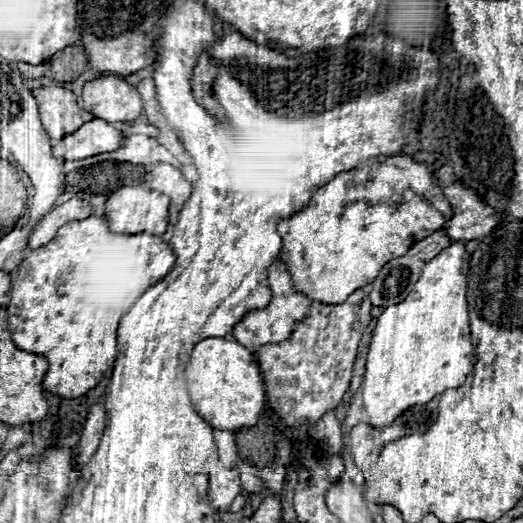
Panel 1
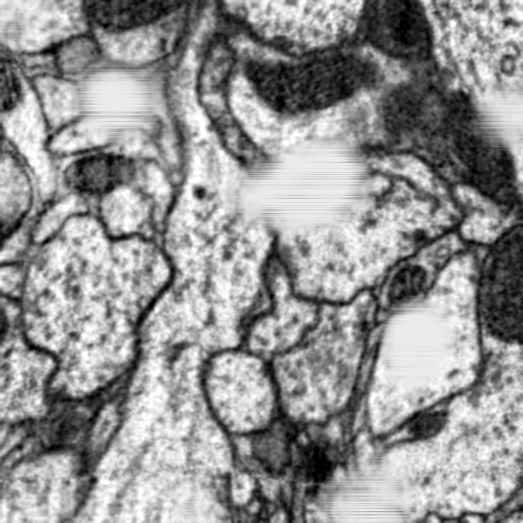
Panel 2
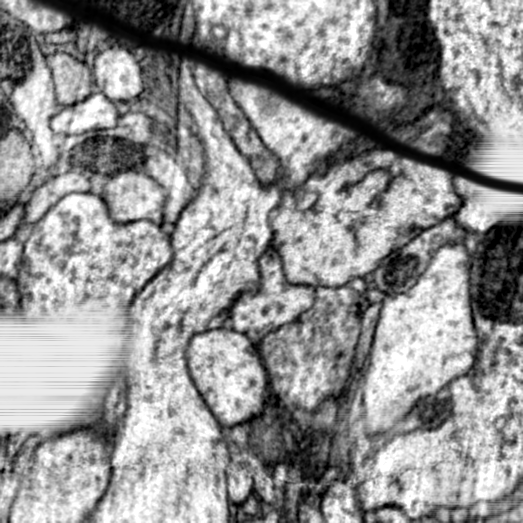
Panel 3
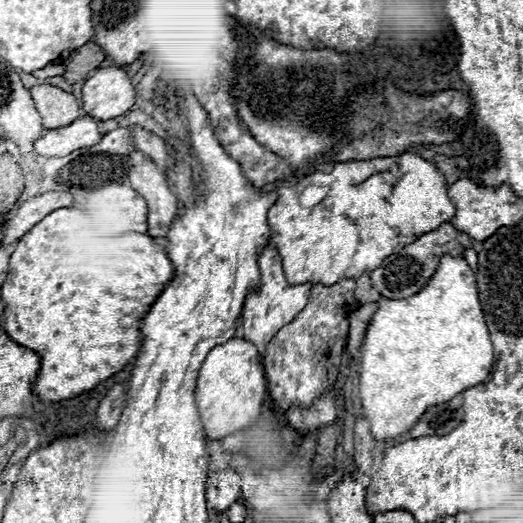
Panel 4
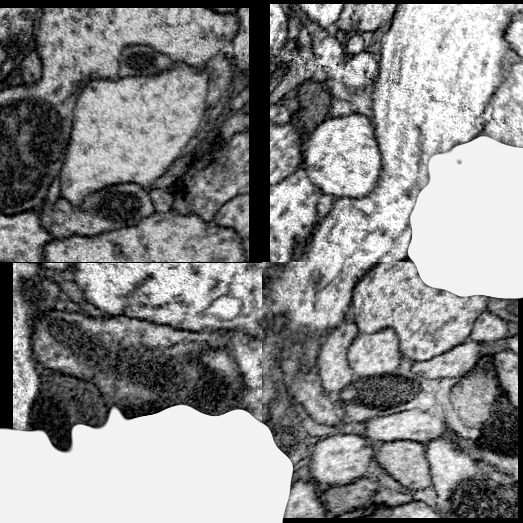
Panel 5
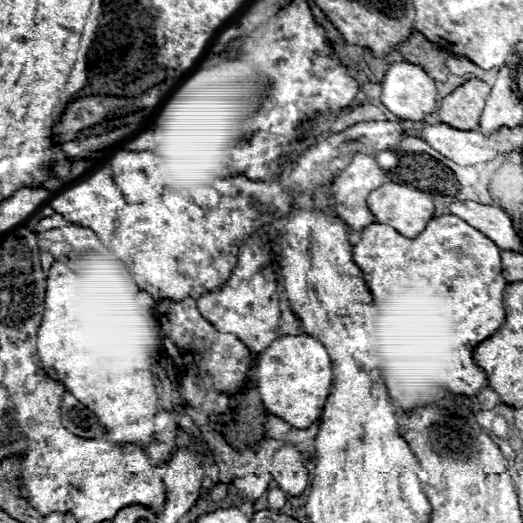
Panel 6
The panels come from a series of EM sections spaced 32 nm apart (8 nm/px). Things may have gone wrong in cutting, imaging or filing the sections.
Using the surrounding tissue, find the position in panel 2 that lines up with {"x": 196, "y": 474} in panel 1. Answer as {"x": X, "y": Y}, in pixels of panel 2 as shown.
{"x": 215, "y": 474}

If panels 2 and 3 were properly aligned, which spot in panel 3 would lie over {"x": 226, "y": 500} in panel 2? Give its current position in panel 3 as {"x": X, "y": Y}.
{"x": 224, "y": 498}

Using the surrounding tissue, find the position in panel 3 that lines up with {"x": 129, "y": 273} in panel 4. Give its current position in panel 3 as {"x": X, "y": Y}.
{"x": 132, "y": 259}

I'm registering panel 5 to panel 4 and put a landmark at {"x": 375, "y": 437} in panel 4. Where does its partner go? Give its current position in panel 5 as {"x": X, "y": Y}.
{"x": 204, "y": 83}

